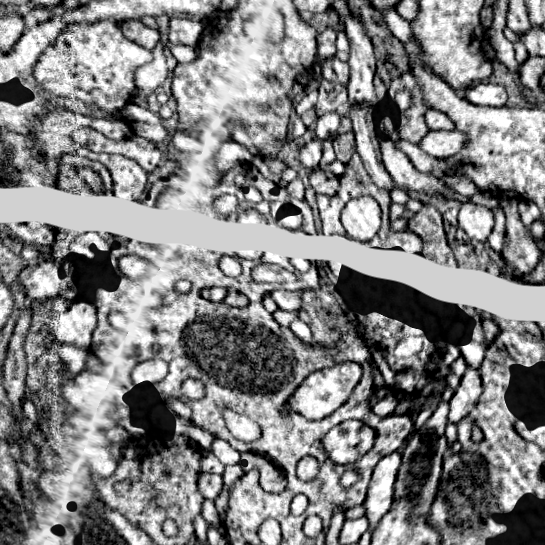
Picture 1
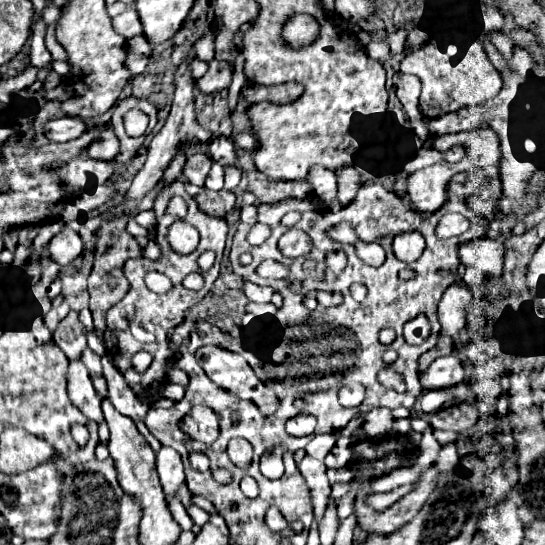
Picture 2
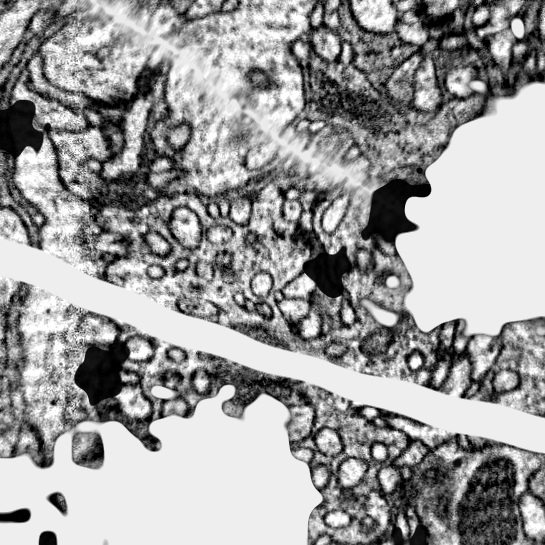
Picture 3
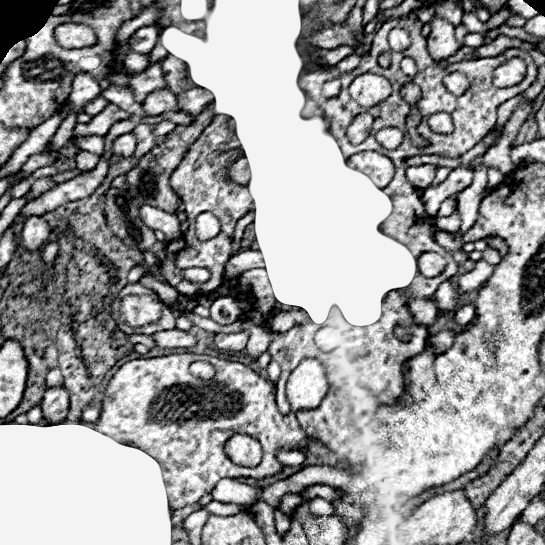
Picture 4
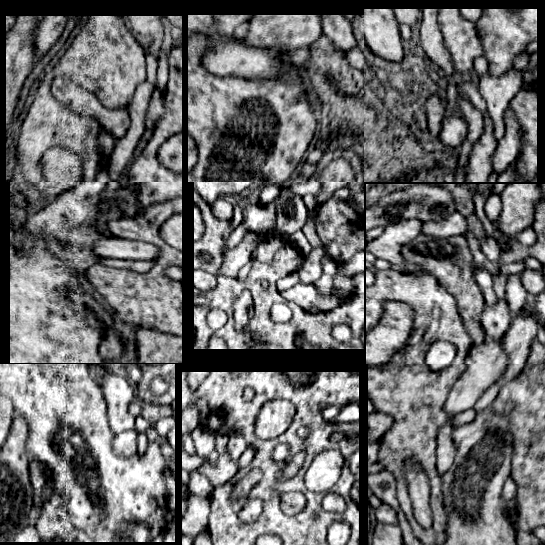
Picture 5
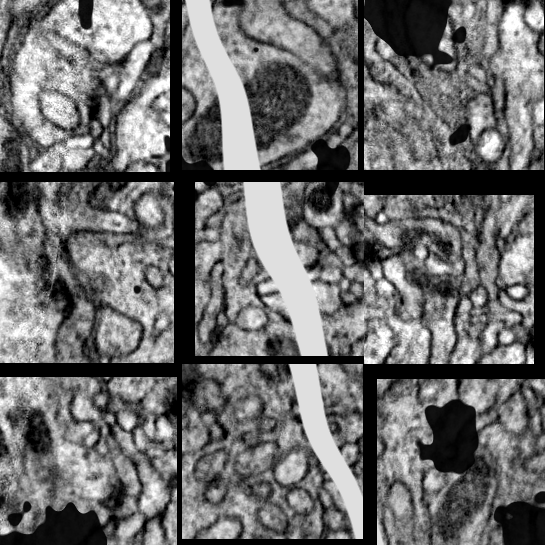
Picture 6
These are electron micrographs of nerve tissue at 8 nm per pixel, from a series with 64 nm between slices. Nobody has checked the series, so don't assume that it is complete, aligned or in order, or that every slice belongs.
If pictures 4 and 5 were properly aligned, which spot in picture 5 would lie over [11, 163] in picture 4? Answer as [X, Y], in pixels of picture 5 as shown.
[524, 153]

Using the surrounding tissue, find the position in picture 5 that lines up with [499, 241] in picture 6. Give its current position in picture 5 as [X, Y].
[498, 189]

